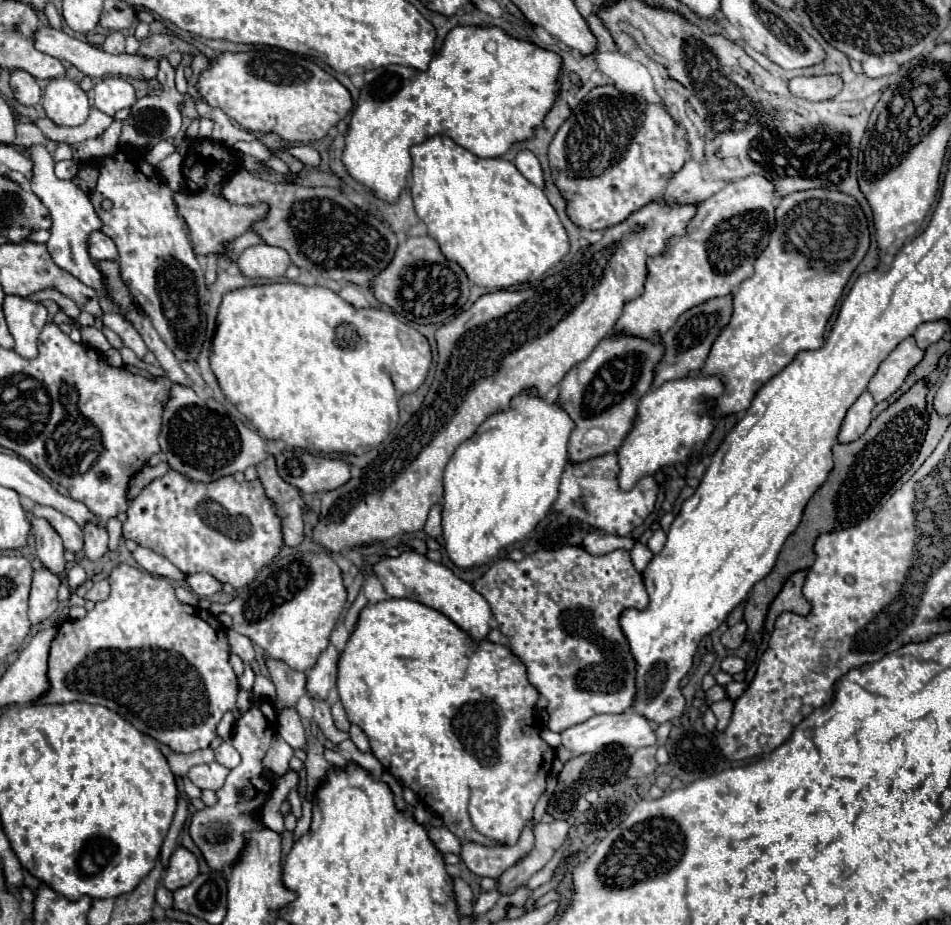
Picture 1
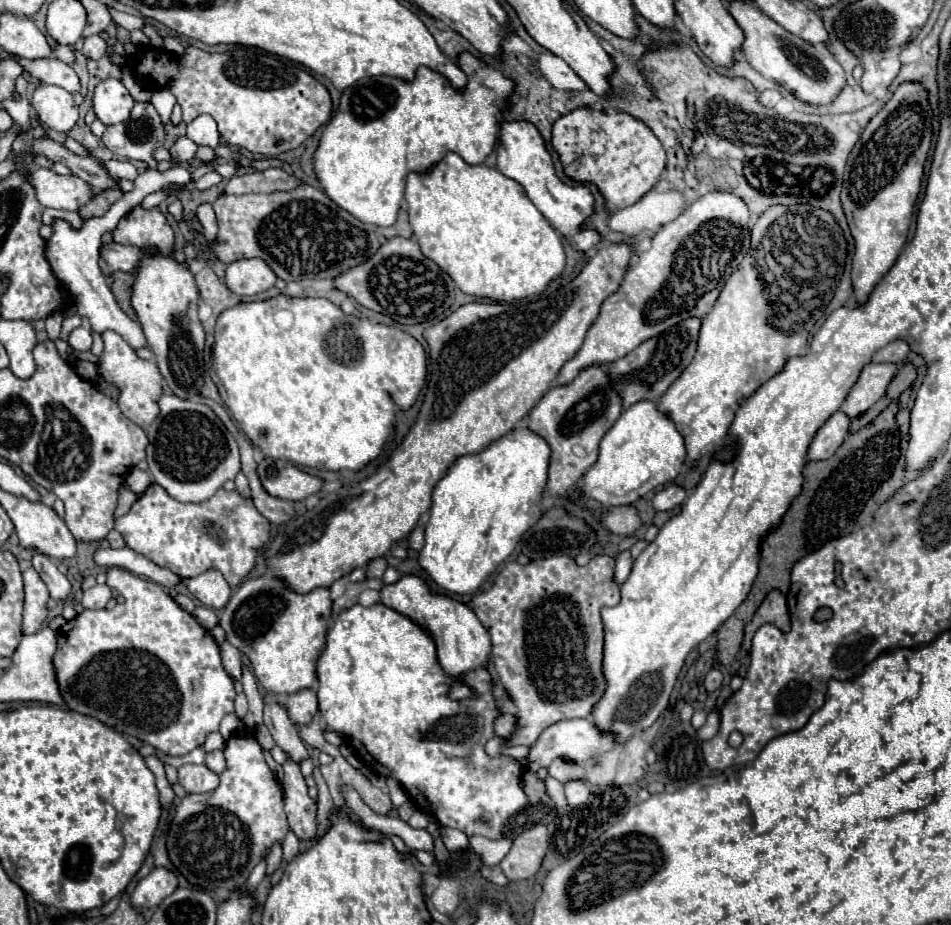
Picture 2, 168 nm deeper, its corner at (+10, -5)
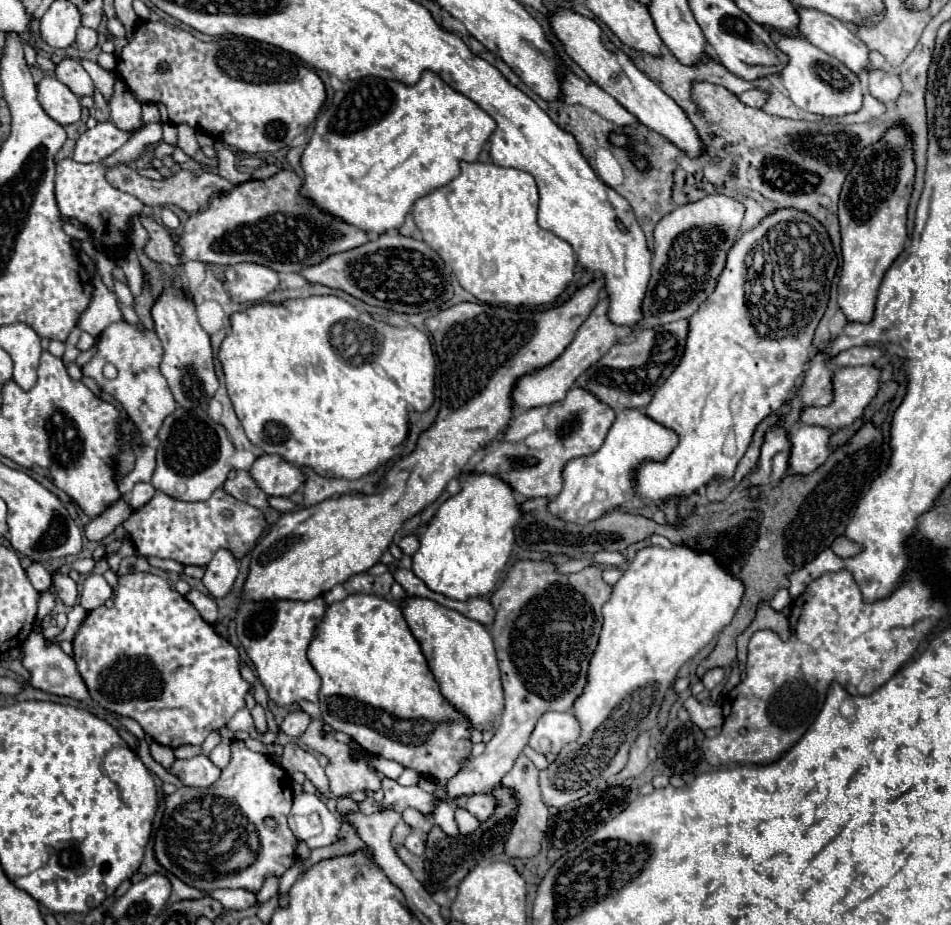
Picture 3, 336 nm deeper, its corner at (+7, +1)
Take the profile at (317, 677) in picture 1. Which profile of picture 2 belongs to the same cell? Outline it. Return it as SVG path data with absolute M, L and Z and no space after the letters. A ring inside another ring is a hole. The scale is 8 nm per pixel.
M300 690L292 696L288 696L286 698L286 710L288 710L292 724L296 724L296 726L310 724L314 712L318 710L316 692L314 690Z

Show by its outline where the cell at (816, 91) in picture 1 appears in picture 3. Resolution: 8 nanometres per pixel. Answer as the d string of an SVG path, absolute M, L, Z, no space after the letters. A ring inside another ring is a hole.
M753 88L753 90L747 90L743 94L739 94L739 100L745 102L747 106L755 106L755 108L763 108L769 100L769 94L765 90L759 90L759 88Z

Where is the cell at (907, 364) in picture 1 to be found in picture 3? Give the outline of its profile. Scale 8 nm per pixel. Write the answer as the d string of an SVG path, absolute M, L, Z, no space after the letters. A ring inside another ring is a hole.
M853 366L853 368L837 368L835 370L835 378L833 378L833 386L835 386L835 396L831 406L825 408L805 408L801 412L801 422L805 424L819 424L819 426L827 426L829 430L837 432L843 426L853 424L857 418L863 416L867 404L875 398L875 394L879 392L879 378L881 378L881 368L875 366Z

